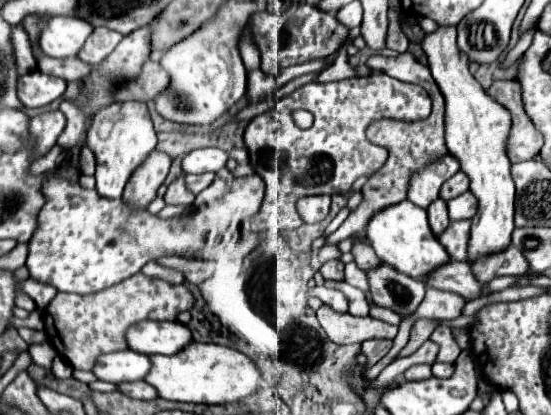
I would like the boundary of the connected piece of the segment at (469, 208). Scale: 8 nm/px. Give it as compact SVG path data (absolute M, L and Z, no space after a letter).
M463 192L461 196L449 200L447 208L449 208L451 220L471 218L471 216L475 216L475 196L471 196L471 192Z

